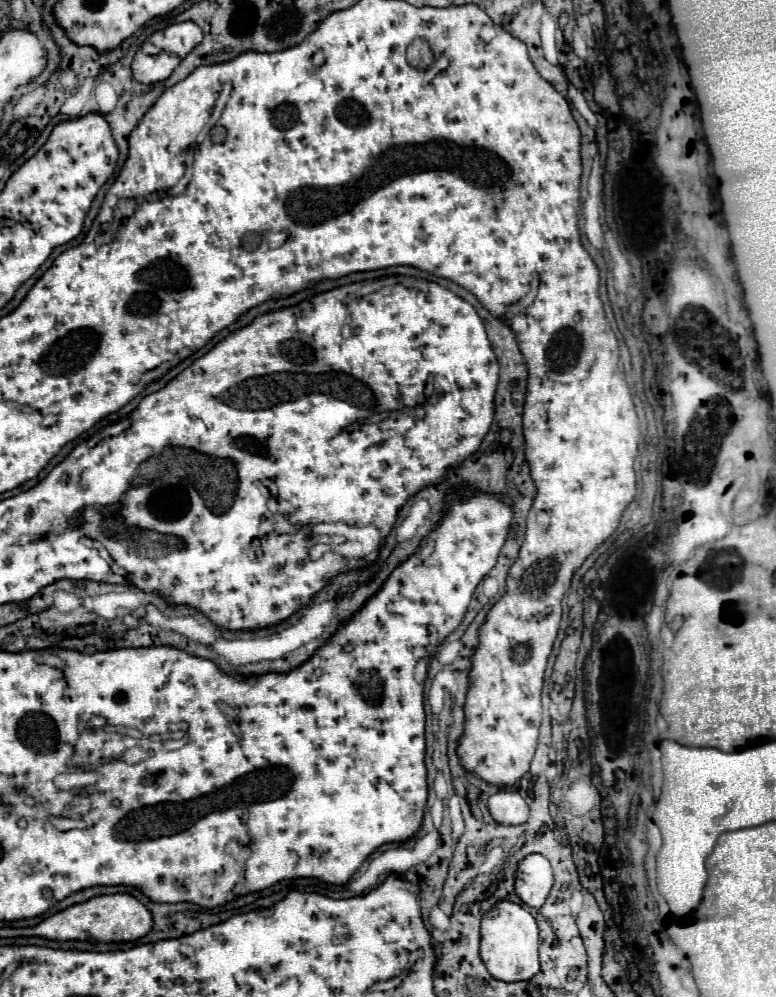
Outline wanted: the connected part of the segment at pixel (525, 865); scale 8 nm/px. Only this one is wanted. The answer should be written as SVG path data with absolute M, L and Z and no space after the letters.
M528 855L516 871L516 893L528 907L542 907L554 885L552 867L544 855Z

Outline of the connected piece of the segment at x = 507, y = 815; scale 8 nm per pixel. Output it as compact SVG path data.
M502 789L488 799L488 809L494 821L526 821L528 803L514 789Z

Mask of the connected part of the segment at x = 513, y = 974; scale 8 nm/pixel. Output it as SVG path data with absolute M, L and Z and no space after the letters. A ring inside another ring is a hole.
M498 903L482 917L480 957L492 977L500 981L528 981L540 971L538 925L534 917L514 903Z

